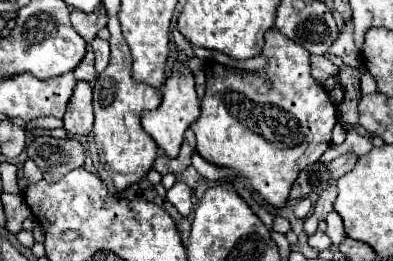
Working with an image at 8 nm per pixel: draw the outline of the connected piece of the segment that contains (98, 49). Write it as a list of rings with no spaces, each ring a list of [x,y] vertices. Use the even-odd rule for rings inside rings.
[[[94,39],[92,41],[92,51],[96,55],[96,73],[102,73],[104,67],[108,65],[108,57],[110,57],[110,47],[108,47],[108,41],[102,41],[102,39]]]

